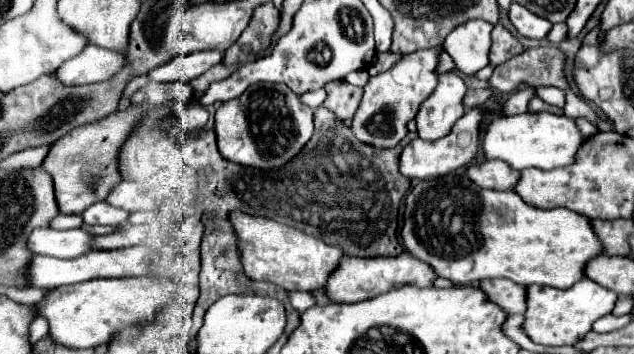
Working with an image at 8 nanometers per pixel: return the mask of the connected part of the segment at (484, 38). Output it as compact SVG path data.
M472 19L456 27L442 43L444 51L454 59L456 69L464 75L474 75L488 65L490 33L492 23L482 19Z

